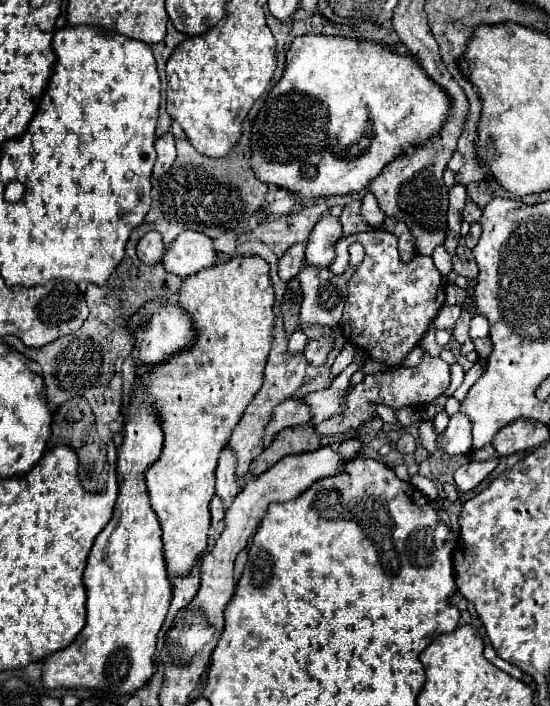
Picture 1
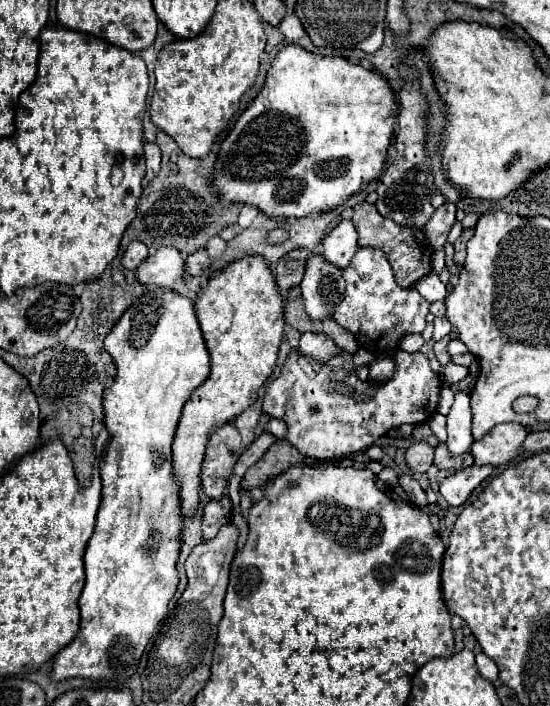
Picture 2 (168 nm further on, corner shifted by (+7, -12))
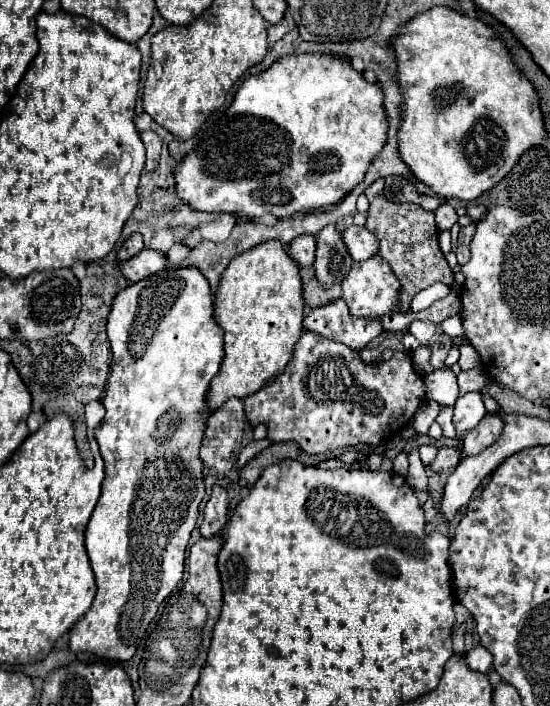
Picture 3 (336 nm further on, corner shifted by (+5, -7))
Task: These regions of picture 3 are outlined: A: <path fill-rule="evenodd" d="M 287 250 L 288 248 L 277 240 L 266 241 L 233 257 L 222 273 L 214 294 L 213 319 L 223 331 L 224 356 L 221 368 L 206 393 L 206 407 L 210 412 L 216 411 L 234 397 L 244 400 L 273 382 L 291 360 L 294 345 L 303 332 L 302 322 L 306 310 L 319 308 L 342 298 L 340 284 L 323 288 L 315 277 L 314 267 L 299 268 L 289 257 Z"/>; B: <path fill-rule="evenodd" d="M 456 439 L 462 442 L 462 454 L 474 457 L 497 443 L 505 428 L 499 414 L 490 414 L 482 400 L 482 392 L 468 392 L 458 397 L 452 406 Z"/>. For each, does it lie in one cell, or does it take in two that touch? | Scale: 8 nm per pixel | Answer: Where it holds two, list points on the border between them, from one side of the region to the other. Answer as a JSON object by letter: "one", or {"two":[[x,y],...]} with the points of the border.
{"A":{"two":[[300,268],[298,273],[301,281],[301,294],[304,305],[307,308]]},"B":{"two":[[489,413],[474,427],[462,440]]}}

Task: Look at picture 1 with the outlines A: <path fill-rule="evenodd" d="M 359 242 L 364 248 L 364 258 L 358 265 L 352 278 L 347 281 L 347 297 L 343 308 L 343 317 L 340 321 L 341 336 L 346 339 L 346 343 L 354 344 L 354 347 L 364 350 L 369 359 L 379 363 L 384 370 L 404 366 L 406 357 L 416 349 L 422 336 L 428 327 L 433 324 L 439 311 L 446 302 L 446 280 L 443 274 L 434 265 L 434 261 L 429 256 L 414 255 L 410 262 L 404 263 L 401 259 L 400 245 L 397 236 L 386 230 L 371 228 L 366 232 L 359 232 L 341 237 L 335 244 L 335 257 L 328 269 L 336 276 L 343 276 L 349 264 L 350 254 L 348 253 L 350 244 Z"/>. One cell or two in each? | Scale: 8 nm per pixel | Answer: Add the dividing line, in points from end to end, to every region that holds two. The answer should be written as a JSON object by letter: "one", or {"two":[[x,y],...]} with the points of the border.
{"A":"one"}

